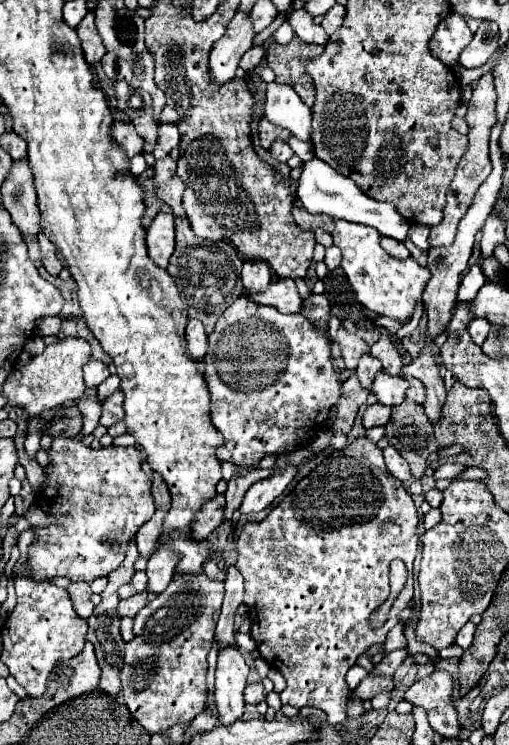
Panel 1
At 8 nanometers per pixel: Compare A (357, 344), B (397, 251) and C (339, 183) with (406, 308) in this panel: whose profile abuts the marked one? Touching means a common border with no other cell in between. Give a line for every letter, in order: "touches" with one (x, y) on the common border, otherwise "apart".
A: apart
B: touches (388, 252)
C: touches (358, 224)

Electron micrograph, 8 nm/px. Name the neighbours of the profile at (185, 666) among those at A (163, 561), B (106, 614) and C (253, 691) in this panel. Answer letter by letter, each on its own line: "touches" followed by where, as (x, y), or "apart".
A: touches (166, 586)
B: touches (120, 670)
C: apart

